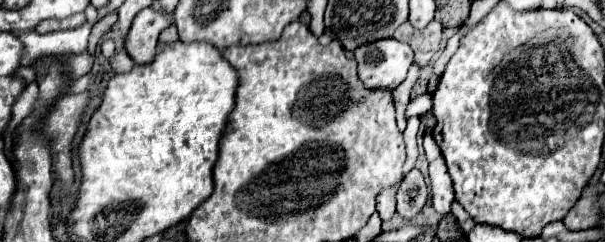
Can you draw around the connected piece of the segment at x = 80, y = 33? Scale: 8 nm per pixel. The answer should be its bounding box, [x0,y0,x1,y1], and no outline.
[20,23,90,65]

